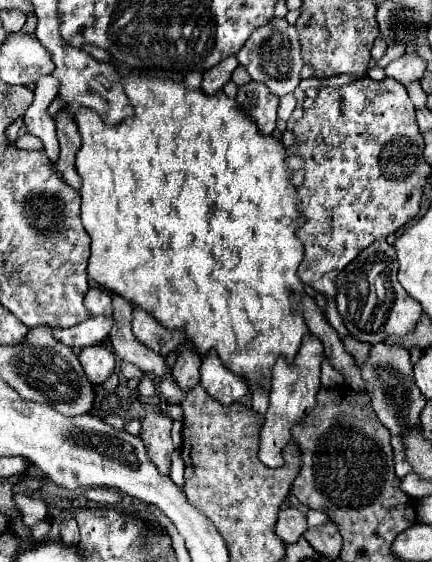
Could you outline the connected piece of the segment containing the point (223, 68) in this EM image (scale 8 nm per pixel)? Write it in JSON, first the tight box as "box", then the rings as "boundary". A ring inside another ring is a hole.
{"box":[202,56,237,94],"boundary":[[[230,56],[216,64],[214,68],[210,68],[210,72],[204,72],[202,90],[206,94],[214,94],[214,92],[222,90],[223,86],[231,79],[232,73],[237,66],[236,56]]]}

